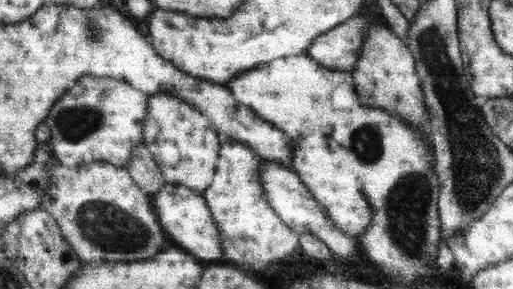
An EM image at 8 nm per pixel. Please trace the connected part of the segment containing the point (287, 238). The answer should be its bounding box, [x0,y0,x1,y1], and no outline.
[203,139,299,272]

